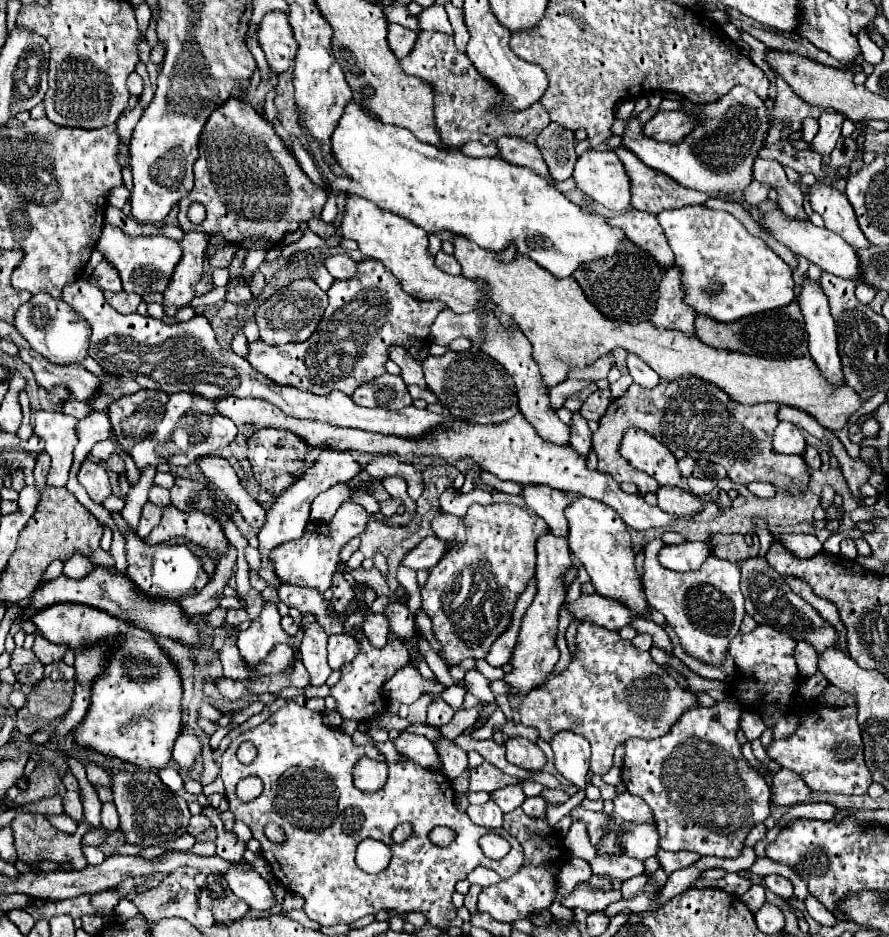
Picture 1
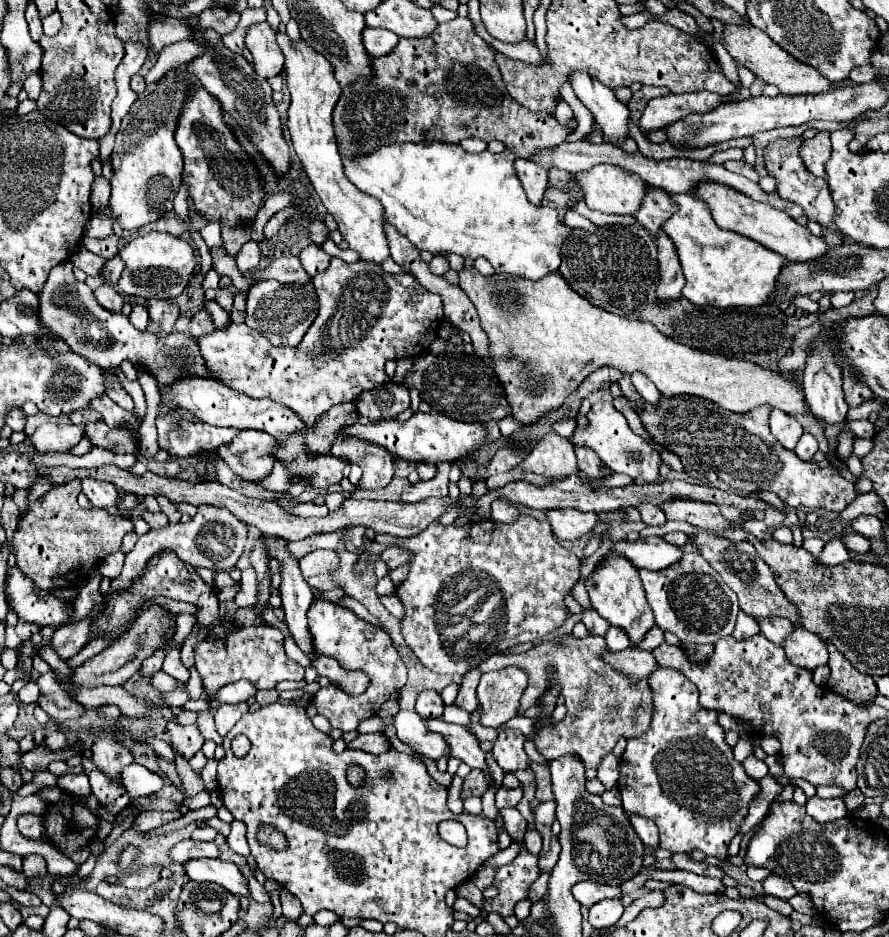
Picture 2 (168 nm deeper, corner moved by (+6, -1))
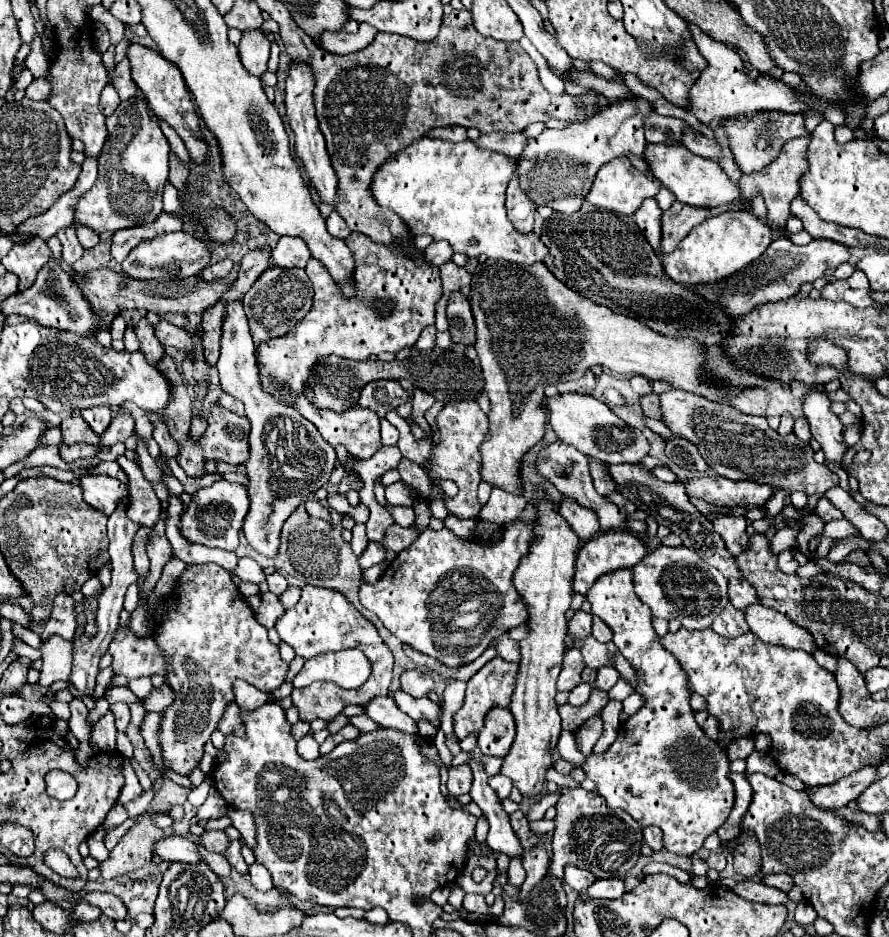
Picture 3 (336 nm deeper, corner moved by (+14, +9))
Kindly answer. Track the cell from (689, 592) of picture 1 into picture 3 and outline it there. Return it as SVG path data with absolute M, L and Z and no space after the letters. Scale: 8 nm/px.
M657 547L641 563L633 565L633 583L637 597L651 607L653 617L677 619L687 631L703 631L729 603L727 579L687 547Z

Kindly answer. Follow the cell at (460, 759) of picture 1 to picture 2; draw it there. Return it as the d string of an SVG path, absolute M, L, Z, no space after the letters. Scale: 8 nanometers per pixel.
M399 711L393 717L393 727L397 737L413 747L417 753L429 757L429 759L439 759L441 755L449 755L449 747L445 745L443 737L437 733L427 731L423 719L415 711Z

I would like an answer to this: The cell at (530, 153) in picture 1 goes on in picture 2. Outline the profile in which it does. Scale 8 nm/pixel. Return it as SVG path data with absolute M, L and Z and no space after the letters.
M517 159L515 161L515 169L517 169L517 177L525 189L525 195L529 199L529 203L533 205L541 205L543 201L543 191L547 187L547 171L527 159Z

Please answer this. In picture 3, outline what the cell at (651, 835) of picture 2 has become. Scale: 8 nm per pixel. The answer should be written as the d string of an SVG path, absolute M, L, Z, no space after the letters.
M645 827L645 829L643 829L643 837L645 837L645 843L647 843L653 851L659 851L659 849L663 847L661 829L657 829L657 827Z

